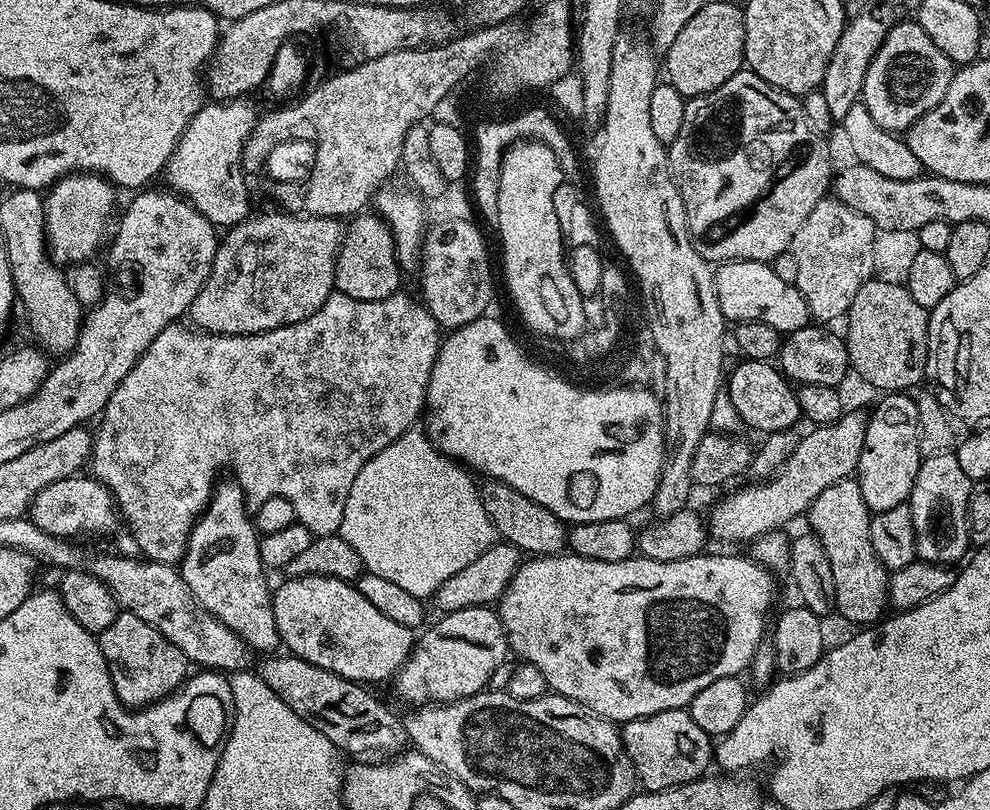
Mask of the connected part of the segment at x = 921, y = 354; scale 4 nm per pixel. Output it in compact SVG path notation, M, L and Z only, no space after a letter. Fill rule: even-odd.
M875 278L865 282L862 290L854 294L854 302L850 302L846 313L848 332L845 331L843 337L844 345L848 347L848 363L851 371L855 375L857 372L870 387L881 388L879 391L884 394L907 393L915 389L917 387L915 384L920 379L923 381L928 371L928 314L929 309L918 306L918 302L910 298L903 283L891 284Z

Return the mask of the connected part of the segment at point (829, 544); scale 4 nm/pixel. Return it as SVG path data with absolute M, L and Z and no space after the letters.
M852 478L834 482L832 488L822 490L806 513L807 527L822 542L826 558L830 558L830 570L834 570L835 611L856 624L852 626L875 625L885 615L884 608L889 607L890 572L878 554L874 554L874 546L870 542L872 517L873 513L868 511L862 498L862 490Z

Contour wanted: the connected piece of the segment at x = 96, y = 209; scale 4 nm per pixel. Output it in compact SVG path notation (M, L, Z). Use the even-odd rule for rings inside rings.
M74 172L51 185L44 206L44 235L48 251L60 266L82 264L93 259L104 240L108 219L117 211L117 189L103 176L91 172Z

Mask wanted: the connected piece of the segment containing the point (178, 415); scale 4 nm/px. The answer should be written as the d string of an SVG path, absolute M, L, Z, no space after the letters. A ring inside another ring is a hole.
M334 290L326 302L322 302L322 306L310 314L310 318L302 318L302 322L253 336L219 336L216 332L202 332L184 322L166 326L166 330L162 330L162 334L158 334L158 338L154 338L154 342L150 342L148 349L140 355L130 374L118 382L114 394L110 394L110 402L106 402L98 417L100 429L95 429L92 441L91 475L106 486L115 500L123 523L125 520L132 531L133 542L140 547L139 555L159 564L179 565L188 545L190 530L208 504L223 468L229 468L232 471L229 473L242 486L244 503L249 509L262 506L266 498L281 496L290 502L290 506L294 506L297 521L305 524L313 537L337 535L342 526L342 513L346 511L346 498L350 494L350 486L354 486L354 478L358 478L358 470L362 470L362 466L366 466L366 462L370 462L378 450L386 450L390 442L417 427L416 419L419 416L421 419L426 408L424 399L428 393L432 366L440 353L442 329L419 299L411 300L404 295L403 291L398 291L390 298L362 302Z

